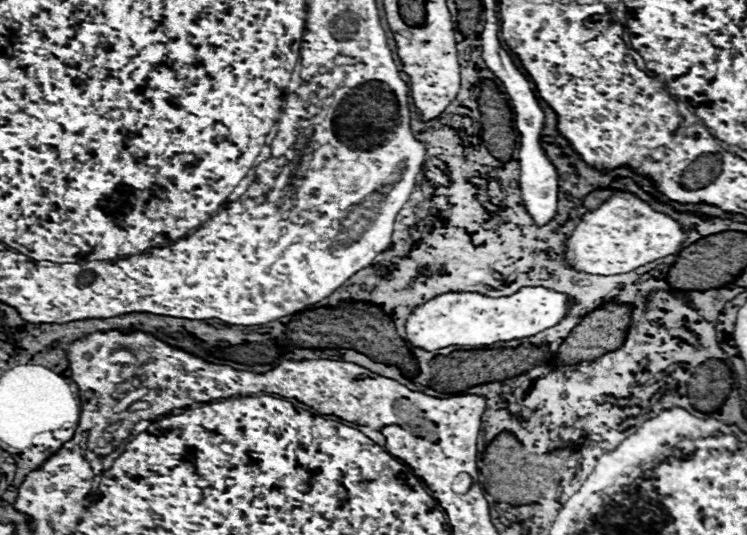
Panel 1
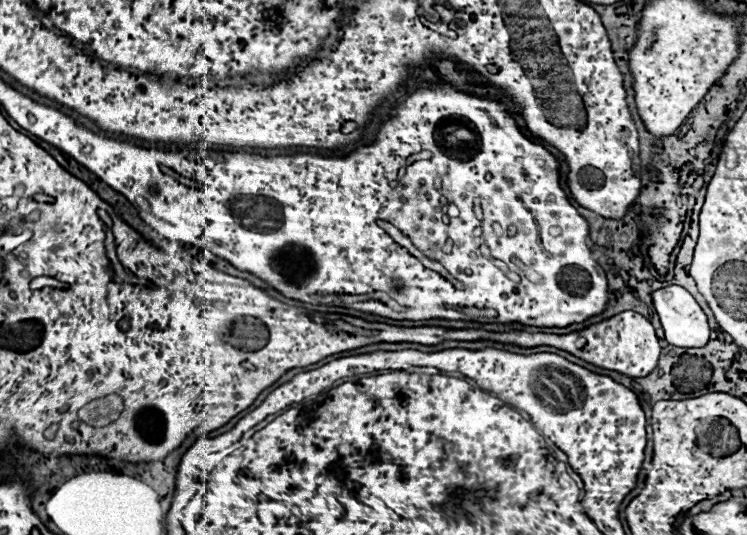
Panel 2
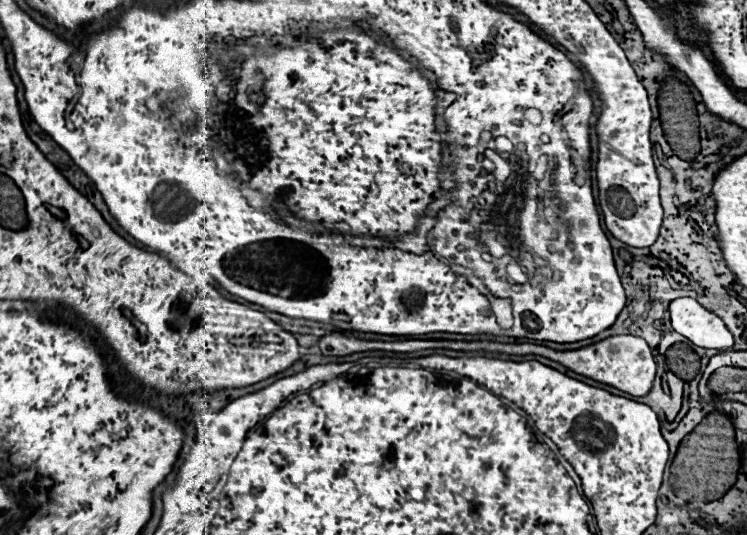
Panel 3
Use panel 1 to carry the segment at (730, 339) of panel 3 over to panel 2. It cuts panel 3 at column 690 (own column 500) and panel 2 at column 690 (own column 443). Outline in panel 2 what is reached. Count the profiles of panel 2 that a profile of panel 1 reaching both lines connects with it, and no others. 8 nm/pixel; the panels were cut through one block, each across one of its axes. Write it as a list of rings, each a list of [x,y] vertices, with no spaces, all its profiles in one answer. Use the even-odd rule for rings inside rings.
[[[682,286],[660,288],[652,294],[652,302],[668,344],[676,348],[706,346],[710,336],[708,320],[688,290]]]

